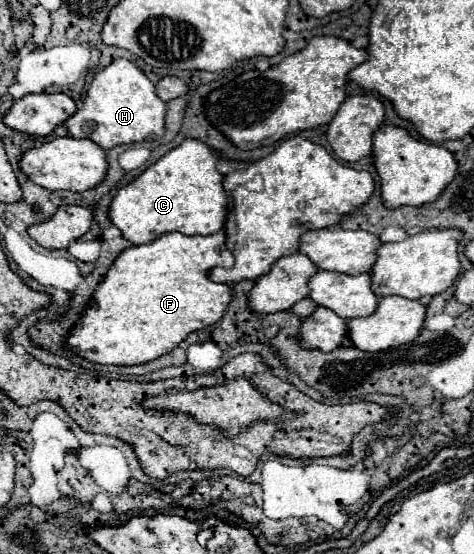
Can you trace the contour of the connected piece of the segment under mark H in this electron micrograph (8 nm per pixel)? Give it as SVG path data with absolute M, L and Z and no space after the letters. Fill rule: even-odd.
M121 58L95 74L85 94L83 108L65 120L65 128L69 136L93 140L103 150L109 150L117 144L163 138L165 108L167 104L155 94L155 84L133 62Z

